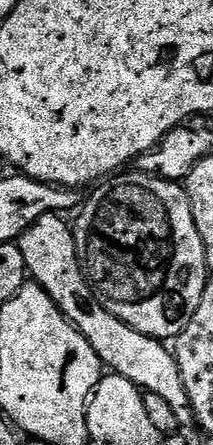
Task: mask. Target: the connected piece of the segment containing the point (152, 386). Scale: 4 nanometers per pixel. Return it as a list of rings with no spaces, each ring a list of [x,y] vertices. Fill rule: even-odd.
[[[59,214],[43,216],[31,228],[27,228],[25,235],[19,239],[28,277],[36,282],[38,286],[44,288],[47,296],[51,296],[53,303],[61,309],[63,316],[83,335],[87,344],[91,344],[91,348],[95,348],[102,367],[108,368],[112,373],[123,376],[127,380],[131,380],[143,392],[163,396],[163,400],[167,400],[167,404],[171,404],[171,409],[175,412],[178,427],[185,428],[189,425],[192,427],[195,422],[193,409],[189,406],[187,388],[183,388],[183,376],[179,372],[179,364],[174,351],[170,347],[168,350],[165,347],[168,345],[162,339],[152,338],[135,328],[131,328],[123,320],[119,320],[114,314],[107,312],[107,308],[103,308],[103,304],[99,304],[96,294],[89,287],[89,281],[85,278],[85,269],[83,269],[79,260],[77,241],[73,235],[74,227],[70,223],[68,226],[64,222],[65,220]]]

